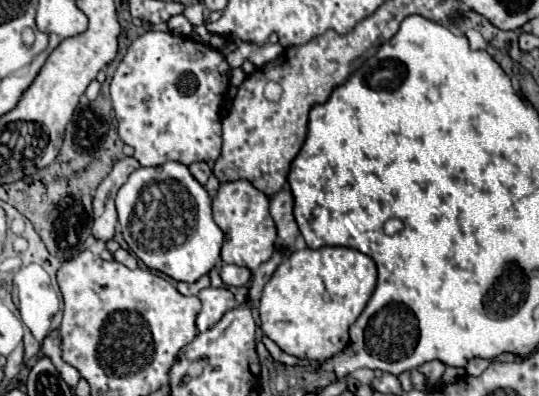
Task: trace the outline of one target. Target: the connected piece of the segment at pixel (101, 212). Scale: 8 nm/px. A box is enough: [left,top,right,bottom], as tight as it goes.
[92,158,138,242]

